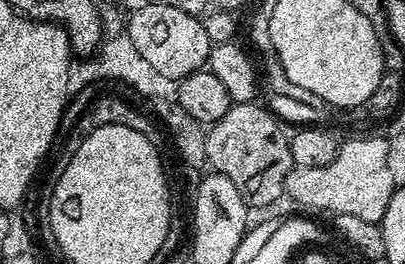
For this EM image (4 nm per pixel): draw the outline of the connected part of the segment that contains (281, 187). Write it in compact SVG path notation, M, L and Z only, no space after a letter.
M231 104L229 111L206 129L207 166L236 186L251 210L266 209L273 201L283 200L286 180L290 170L295 168L283 122L265 104L258 104Z

